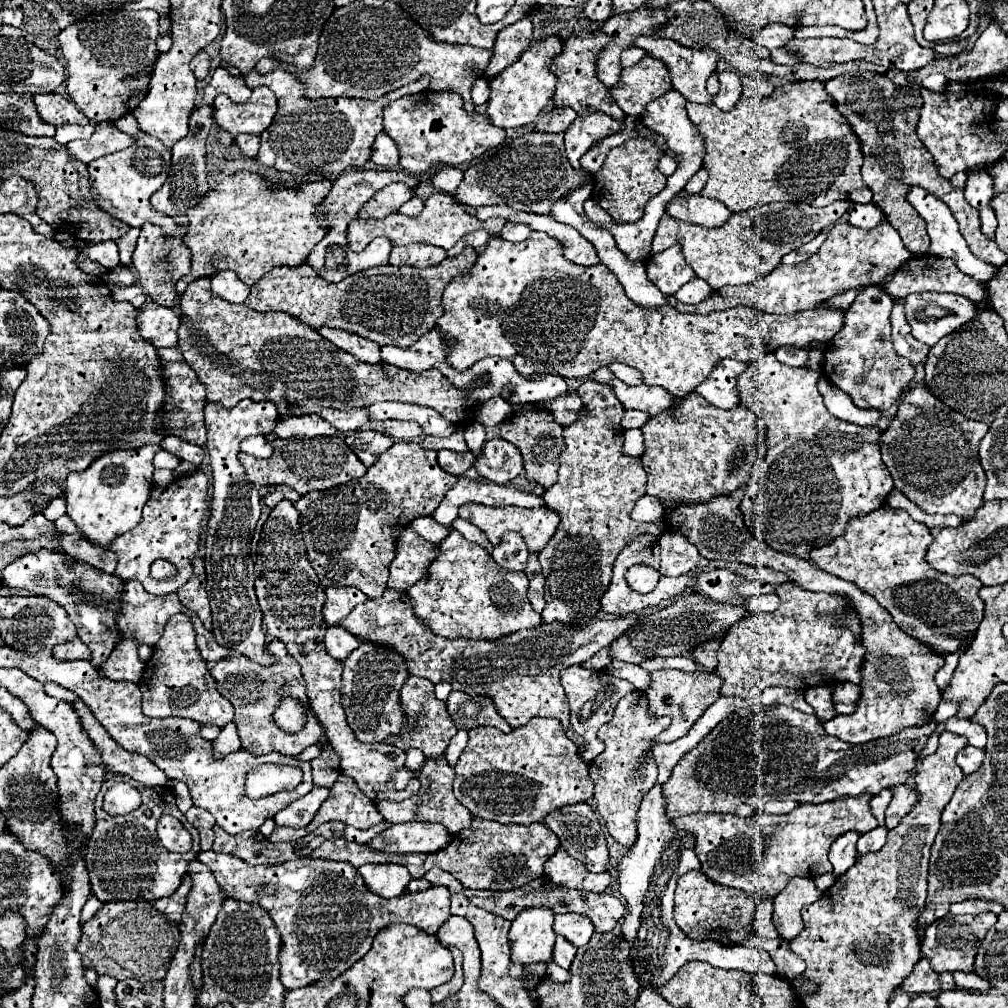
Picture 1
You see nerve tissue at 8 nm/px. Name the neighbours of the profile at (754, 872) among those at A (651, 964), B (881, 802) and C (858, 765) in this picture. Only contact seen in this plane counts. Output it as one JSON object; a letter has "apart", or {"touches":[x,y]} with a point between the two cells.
{"A":{"touches":[693,838]},"B":{"touches":[872,812]},"C":{"touches":[717,812]}}

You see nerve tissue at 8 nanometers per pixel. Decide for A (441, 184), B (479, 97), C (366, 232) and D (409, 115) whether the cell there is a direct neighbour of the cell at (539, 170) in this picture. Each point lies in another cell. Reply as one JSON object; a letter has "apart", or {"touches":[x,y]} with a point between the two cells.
{"A":{"touches":[460,182]},"B":"apart","C":{"touches":[455,199]},"D":{"touches":[476,158]}}

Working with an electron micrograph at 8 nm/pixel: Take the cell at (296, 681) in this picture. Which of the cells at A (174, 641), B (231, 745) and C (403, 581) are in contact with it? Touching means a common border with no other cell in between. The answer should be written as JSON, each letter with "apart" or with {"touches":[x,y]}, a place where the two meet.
{"A":{"touches":[222,696]},"B":{"touches":[237,733]},"C":"apart"}

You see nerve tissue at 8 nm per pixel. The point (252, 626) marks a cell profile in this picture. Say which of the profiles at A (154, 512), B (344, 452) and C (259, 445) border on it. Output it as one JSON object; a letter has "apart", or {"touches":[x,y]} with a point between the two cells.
{"A":{"touches":[208,509]},"B":{"touches":[245,471]},"C":{"touches":[248,436]}}

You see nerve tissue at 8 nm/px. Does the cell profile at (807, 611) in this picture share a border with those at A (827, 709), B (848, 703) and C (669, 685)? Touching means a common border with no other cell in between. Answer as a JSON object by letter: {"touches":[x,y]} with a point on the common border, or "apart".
{"A":{"touches":[818,685]},"B":{"touches":[846,682]},"C":{"touches":[721,682]}}

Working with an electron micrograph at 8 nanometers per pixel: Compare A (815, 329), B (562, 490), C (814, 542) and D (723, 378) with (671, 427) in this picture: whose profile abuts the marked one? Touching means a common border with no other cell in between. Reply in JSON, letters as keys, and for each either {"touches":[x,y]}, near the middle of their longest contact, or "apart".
{"A":{"touches":[687,394]},"B":{"touches":[645,474]},"C":{"touches":[763,439]},"D":{"touches":[714,404]}}

